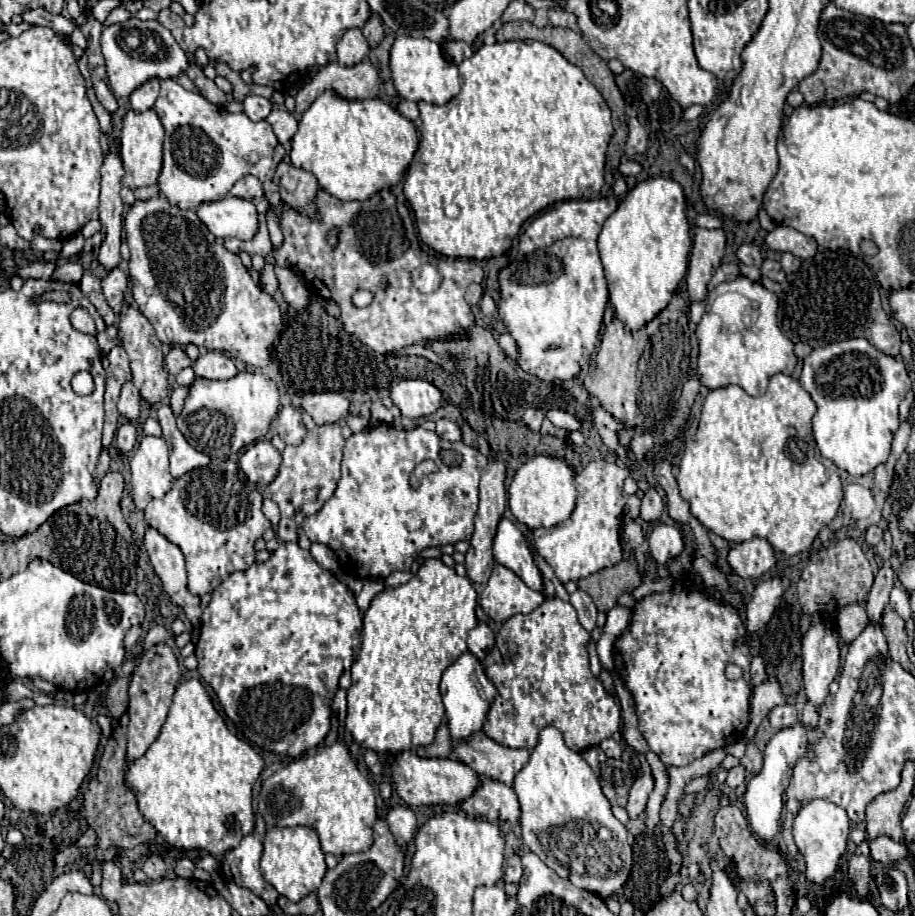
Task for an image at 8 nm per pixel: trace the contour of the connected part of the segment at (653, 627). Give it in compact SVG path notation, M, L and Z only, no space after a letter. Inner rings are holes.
M686 583L678 589L678 591L670 591L670 593L660 593L660 595L650 595L642 601L638 601L632 609L632 623L628 625L628 629L616 639L614 643L614 671L624 679L624 683L628 685L630 693L634 695L634 701L636 701L636 713L638 713L638 719L640 719L640 733L644 735L644 739L648 741L650 749L666 763L666 765L688 765L692 763L694 759L700 759L704 757L708 751L714 751L714 749L720 749L720 747L728 747L736 741L740 741L744 737L744 731L748 727L748 715L750 715L750 697L752 697L752 687L750 687L750 661L752 661L752 655L750 655L750 645L748 643L740 643L740 645L734 645L738 639L742 639L744 635L744 623L738 615L738 611L732 607L732 605L720 605L718 601L714 601L712 597L708 597L704 591L700 589L694 589L694 587L688 587ZM726 665L738 665L742 667L742 677L732 681L724 675L726 671Z

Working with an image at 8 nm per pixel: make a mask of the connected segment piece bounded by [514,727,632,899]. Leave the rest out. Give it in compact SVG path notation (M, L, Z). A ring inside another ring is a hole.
M544 727L540 731L540 741L530 753L528 765L514 779L514 791L522 809L522 839L532 853L536 853L560 877L572 877L574 881L576 877L580 877L580 887L598 893L598 897L602 899L622 889L632 867L632 847L626 837L626 827L612 815L610 803L602 793L590 765L582 759L580 753L566 747L562 733L556 727Z

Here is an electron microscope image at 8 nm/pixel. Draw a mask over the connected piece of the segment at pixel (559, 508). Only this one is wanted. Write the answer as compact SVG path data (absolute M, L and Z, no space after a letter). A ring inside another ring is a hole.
M536 455L526 461L514 475L508 487L508 507L512 515L530 529L538 527L554 527L566 521L576 503L576 487L574 487L574 471L560 459Z

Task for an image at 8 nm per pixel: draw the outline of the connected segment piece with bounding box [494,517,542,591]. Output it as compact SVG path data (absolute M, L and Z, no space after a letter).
M506 517L500 521L494 537L494 559L496 563L514 571L528 587L542 591L542 575L534 565L532 551L528 549L520 529Z

